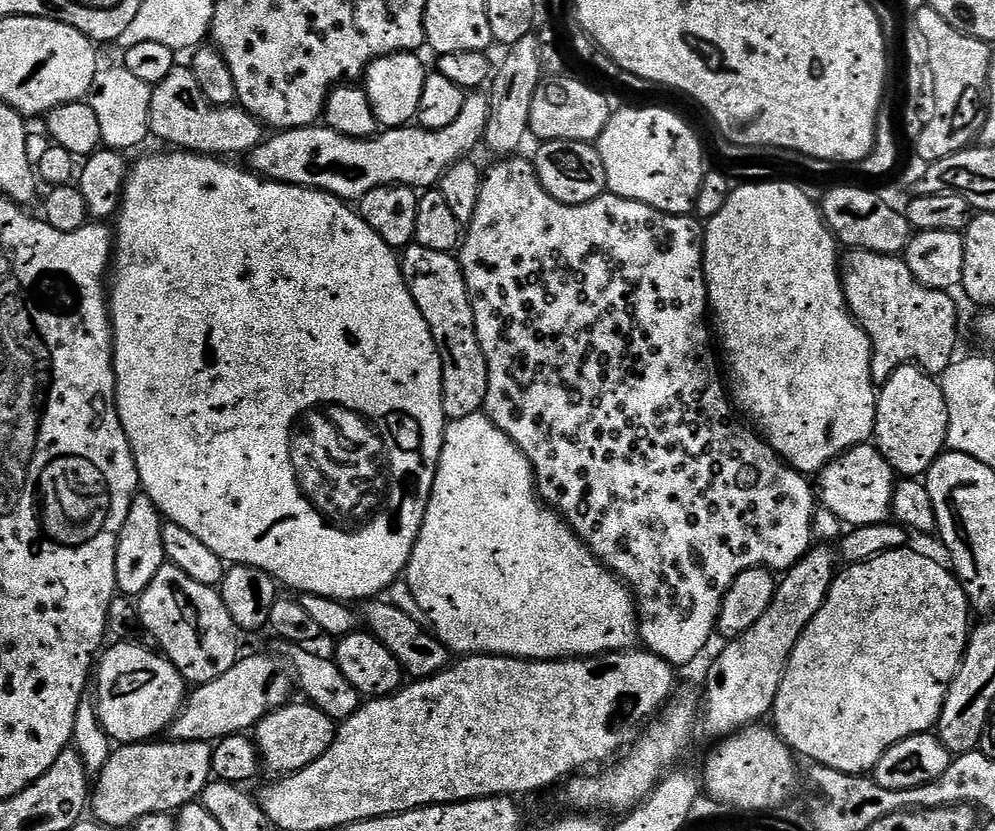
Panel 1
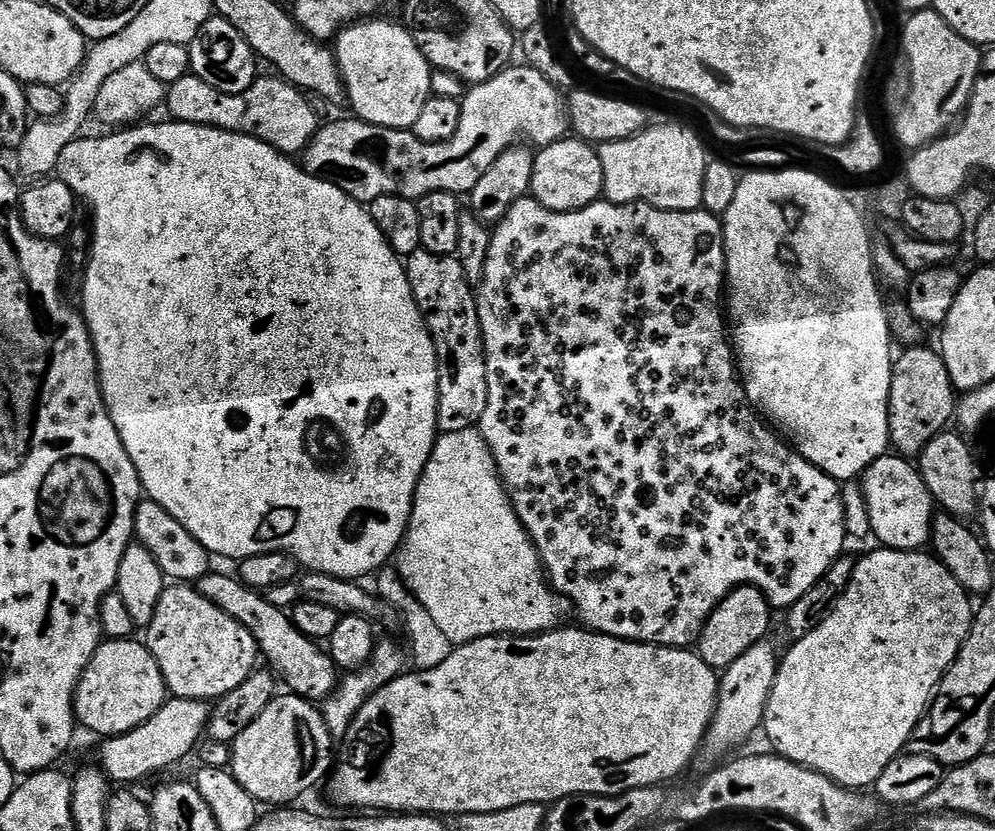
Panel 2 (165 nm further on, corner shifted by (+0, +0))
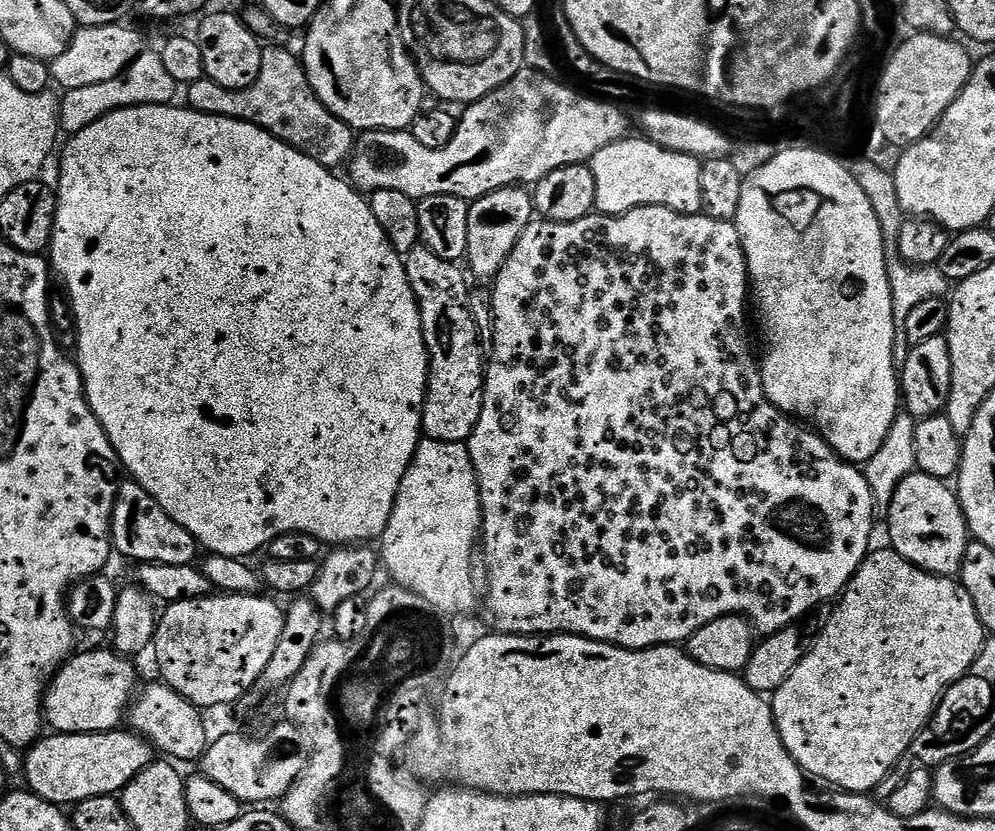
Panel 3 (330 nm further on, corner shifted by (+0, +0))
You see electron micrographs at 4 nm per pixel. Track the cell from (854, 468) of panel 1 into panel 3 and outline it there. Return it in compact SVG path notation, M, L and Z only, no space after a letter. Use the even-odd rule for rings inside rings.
M915 470L909 473L894 490L886 519L892 551L924 572L956 578L960 575L962 558L970 543L970 533L960 508L959 495L955 491L951 492L948 486L945 481L925 472Z

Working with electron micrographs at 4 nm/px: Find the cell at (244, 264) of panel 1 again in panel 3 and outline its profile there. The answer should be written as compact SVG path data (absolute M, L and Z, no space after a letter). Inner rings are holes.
M170 103L170 104L159 104L159 105L158 105L158 106L134 106L134 107L133 107L133 108L123 108L123 109L122 109L122 110L114 110L114 111L113 111L113 112L111 112L111 113L110 113L110 114L106 114L106 115L105 115L105 116L103 116L103 117L102 117L102 118L98 118L98 122L94 122L94 123L93 123L93 124L91 124L91 125L90 125L90 126L86 126L86 130L82 130L82 131L81 131L81 132L77 132L77 133L75 133L75 134L72 134L72 135L69 135L69 136L68 136L68 137L67 137L67 140L68 140L68 145L66 145L66 146L65 146L65 148L64 148L64 153L62 153L62 154L61 154L61 156L60 156L60 184L59 184L59 183L57 183L57 184L56 184L56 185L55 185L55 190L56 190L56 217L55 217L55 218L54 218L54 230L53 230L53 231L52 231L52 243L51 243L51 245L50 245L50 253L51 253L51 252L52 252L52 256L51 256L51 255L50 255L50 268L51 268L51 271L52 271L52 272L53 272L53 273L55 273L55 275L56 275L56 272L57 272L57 274L58 274L58 275L60 275L60 276L61 276L61 278L62 278L62 279L64 279L64 280L68 280L68 281L66 281L66 282L65 282L65 284L64 284L64 288L65 288L65 290L66 290L66 291L68 291L68 294L67 294L67 293L66 293L66 296L67 296L67 299L68 299L68 300L69 300L69 301L70 301L70 305L71 305L71 307L72 307L72 310L73 310L73 314L74 314L74 316L75 316L75 330L76 330L76 342L75 342L75 345L74 345L74 356L75 356L75 359L76 359L76 360L77 360L77 361L78 361L78 363L79 363L79 366L80 366L80 376L81 376L81 378L82 378L82 379L83 379L83 380L84 380L84 399L85 399L85 400L87 400L87 401L88 401L88 405L89 405L89 406L90 406L90 410L91 410L91 411L92 411L92 413L93 413L93 414L94 414L94 415L96 415L96 417L97 417L97 418L98 418L98 422L99 422L99 423L100 423L100 425L101 425L101 426L102 426L102 430L103 430L103 431L104 431L104 433L105 433L105 434L106 434L106 438L110 438L110 442L111 442L111 443L112 443L112 448L113 448L113 450L114 450L114 451L116 451L116 456L117 456L117 457L118 457L118 458L119 458L119 459L120 459L120 462L121 462L121 465L122 465L122 468L123 468L123 471L124 471L124 472L125 472L125 473L127 473L127 475L128 475L128 472L129 472L129 474L130 474L130 475L132 475L132 476L129 476L129 477L131 477L131 479L132 479L132 480L133 480L133 481L135 481L135 483L138 483L138 484L140 484L140 485L141 485L141 486L142 486L142 490L146 490L146 494L150 494L150 498L154 498L154 499L155 499L155 500L156 500L156 501L157 501L157 502L158 502L158 506L162 506L162 510L166 510L166 514L170 514L170 518L174 518L174 522L178 522L178 526L186 526L186 530L190 530L190 534L191 534L191 535L192 535L192 537L194 537L194 538L195 538L195 539L196 539L196 543L197 543L197 545L199 545L199 547L200 547L200 548L201 548L201 549L203 549L203 551L204 551L204 552L205 552L205 553L208 553L208 554L211 554L211 555L213 555L213 556L234 556L234 557L237 557L237 558L248 558L248 555L250 555L250 554L251 554L251 552L256 552L256 551L258 551L258 550L259 550L259 548L260 548L260 551L261 551L261 550L264 550L264 549L267 549L267 547L268 547L268 544L269 544L269 543L270 543L270 542L274 542L274 538L278 538L278 537L279 537L279 536L281 536L281 535L282 535L282 534L290 534L290 533L291 533L291 532L302 532L302 533L304 533L304 534L310 534L310 535L311 535L311 536L313 536L313 537L314 537L314 538L318 538L318 539L319 539L319 540L320 540L320 543L321 543L321 545L324 545L324 546L364 546L364 545L367 545L367 544L368 544L368 543L369 543L369 542L376 542L376 541L379 541L379 538L380 538L380 536L381 536L381 534L382 534L382 533L383 533L383 532L384 532L384 531L385 531L385 530L386 530L386 526L387 526L387 525L388 525L388 523L389 523L389 522L390 522L390 514L391 514L391 513L392 513L392 511L393 511L393 510L394 510L394 502L395 502L395 501L396 501L396 495L397 495L397 494L398 494L398 486L402 486L402 478L406 478L406 470L407 470L407 469L408 469L408 467L409 467L409 466L410 466L410 462L411 462L411 461L412 461L412 459L413 459L413 458L414 458L414 454L415 454L415 453L416 453L416 451L417 451L417 450L418 450L418 446L419 446L419 445L420 445L420 441L421 441L421 439L422 439L422 429L423 429L423 426L424 426L424 399L425 399L425 398L426 398L426 394L427 394L427 393L428 393L428 347L427 347L427 346L426 346L426 342L425 342L425 341L424 341L424 331L423 331L423 330L422 330L422 318L421 318L421 317L420 317L420 307L419 307L419 306L418 306L418 302L417 302L417 301L416 301L416 295L415 295L415 294L414 294L414 290L413 290L413 289L412 289L412 287L411 287L411 286L410 286L410 282L409 282L409 281L408 281L408 275L407 275L407 274L406 274L406 270L405 270L405 269L404 269L404 262L403 262L403 259L402 259L402 256L401 256L401 253L398 253L398 252L396 252L396 251L395 251L395 250L394 250L394 246L390 246L390 242L389 242L389 241L388 241L388 239L387 239L387 238L386 238L386 234L385 234L385 233L384 233L384 231L383 231L383 230L382 230L382 226L378 226L378 218L374 218L374 210L373 210L373 209L372 209L372 205L371 205L371 203L369 203L369 201L368 201L368 200L367 200L367 199L365 199L365 197L364 197L364 196L363 196L363 195L361 195L361 193L360 193L360 192L359 192L359 191L357 191L357 189L356 189L356 188L355 188L355 187L353 187L353 185L352 185L352 184L351 184L351 183L349 183L349 181L348 181L348 180L347 180L347 179L344 179L344 180L345 180L345 181L344 181L344 180L339 180L339 178L338 178L338 177L336 177L336 175L337 175L337 173L336 173L336 172L335 172L335 171L333 171L333 169L330 169L330 168L323 168L323 166L321 166L321 164L319 164L319 163L318 163L318 162L314 162L314 158L310 158L310 157L309 157L309 156L307 156L307 155L306 155L306 154L302 154L302 153L301 153L301 152L299 152L299 151L298 151L298 150L294 150L294 149L293 149L293 148L291 148L291 146L290 146L290 145L289 145L289 144L287 144L287 143L286 143L286 142L282 142L282 141L281 141L281 140L279 140L279 139L278 139L278 138L274 138L274 137L273 137L273 136L272 136L272 135L271 135L271 134L269 134L269 133L268 133L268 132L267 132L267 131L266 131L266 130L262 130L262 129L261 129L261 128L259 128L259 127L258 127L258 126L254 126L254 125L253 125L253 124L247 124L247 123L246 123L246 122L242 122L242 121L241 121L241 120L235 120L235 119L234 119L234 118L222 118L222 117L221 117L221 116L211 116L211 115L210 115L210 114L202 114L202 113L201 113L201 112L195 112L195 111L194 111L194 109L193 109L193 108L190 108L190 107L187 107L187 106L181 106L181 108L176 108L176 107L177 107L177 105L176 105L176 104L175 104L175 103Z

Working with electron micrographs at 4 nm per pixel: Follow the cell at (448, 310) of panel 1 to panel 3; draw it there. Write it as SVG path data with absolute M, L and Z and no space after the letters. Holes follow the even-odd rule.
M423 246L407 252L403 262L420 307L428 347L428 393L424 399L422 432L429 440L462 444L472 437L482 414L486 371L486 356L480 353L480 335L468 305L469 277L459 263L438 258L438 254Z

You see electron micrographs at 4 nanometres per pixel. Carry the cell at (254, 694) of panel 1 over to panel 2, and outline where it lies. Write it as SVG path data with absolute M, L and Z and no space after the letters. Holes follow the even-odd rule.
M168 698L160 709L142 726L130 730L121 736L103 741L100 748L99 767L109 781L120 786L136 786L139 780L152 776L155 772L164 772L175 766L179 760L197 751L202 737L208 731L210 708L203 700L190 698Z

